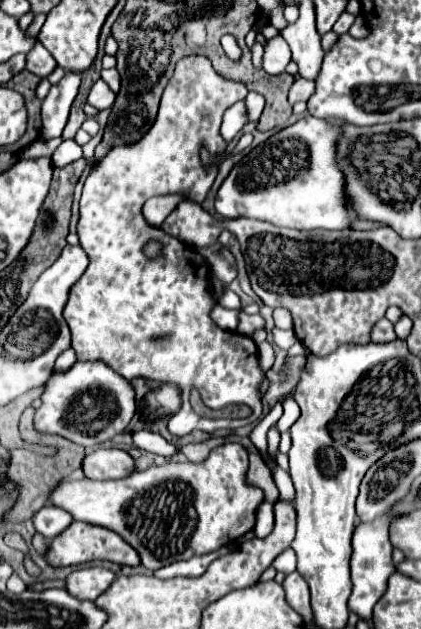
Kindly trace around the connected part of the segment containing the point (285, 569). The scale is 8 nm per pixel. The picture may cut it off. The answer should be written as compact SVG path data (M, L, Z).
M286 549L284 553L280 553L280 555L274 559L272 565L276 567L276 571L282 571L282 573L288 575L288 573L296 570L296 553L294 553L292 549Z

